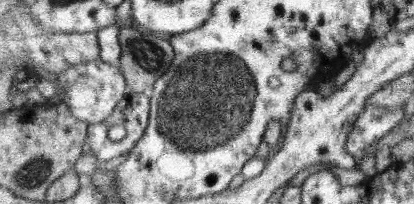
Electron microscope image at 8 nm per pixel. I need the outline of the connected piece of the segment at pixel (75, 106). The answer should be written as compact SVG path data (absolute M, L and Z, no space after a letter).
M101 59L73 66L57 76L60 91L64 93L63 101L68 105L71 115L88 124L98 124L107 120L130 93L119 65L112 65Z

